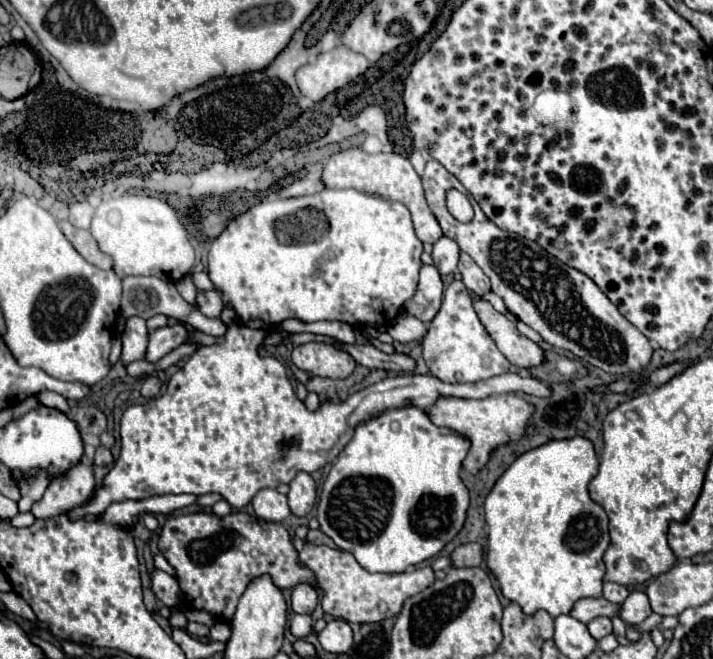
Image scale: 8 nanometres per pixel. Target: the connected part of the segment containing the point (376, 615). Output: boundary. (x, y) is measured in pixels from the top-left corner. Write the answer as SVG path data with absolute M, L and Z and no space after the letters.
M305 543L303 549L299 551L299 563L313 571L315 585L323 591L323 599L321 599L323 611L347 623L379 623L383 619L395 617L401 611L403 601L407 597L427 589L433 583L431 567L403 571L395 575L369 573L355 561L351 553L331 549L325 545Z

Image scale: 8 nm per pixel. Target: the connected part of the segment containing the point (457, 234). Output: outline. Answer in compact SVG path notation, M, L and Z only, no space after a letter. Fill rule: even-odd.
M433 159L427 163L423 173L423 189L427 203L443 229L443 235L459 243L461 251L467 253L489 277L491 291L505 301L507 309L519 321L535 329L549 345L571 351L585 363L611 375L637 373L643 371L647 363L651 363L653 347L649 339L617 311L617 307L607 299L607 295L595 285L593 279L561 263L543 251L543 247L539 247L535 241L511 231L503 231L491 223L471 193L441 163ZM449 189L457 189L469 197L475 209L471 223L459 223L447 211L445 195Z

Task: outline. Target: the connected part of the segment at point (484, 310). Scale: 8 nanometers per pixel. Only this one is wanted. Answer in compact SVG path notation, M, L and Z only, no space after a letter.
M471 293L477 301L475 301L475 309L479 313L479 319L483 321L487 333L493 337L493 341L497 343L499 351L519 369L531 369L537 367L541 363L545 363L545 351L529 341L527 337L523 337L517 327L501 313L497 313L489 303L481 301L475 293Z

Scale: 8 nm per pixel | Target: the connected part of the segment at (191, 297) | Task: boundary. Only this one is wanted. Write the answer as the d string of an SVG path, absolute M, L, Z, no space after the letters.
M183 277L179 283L175 283L177 285L177 291L179 291L179 295L187 301L187 303L191 303L195 309L199 307L197 305L197 295L201 293L199 289L195 289L195 285L193 285L193 281L191 281L191 277Z

